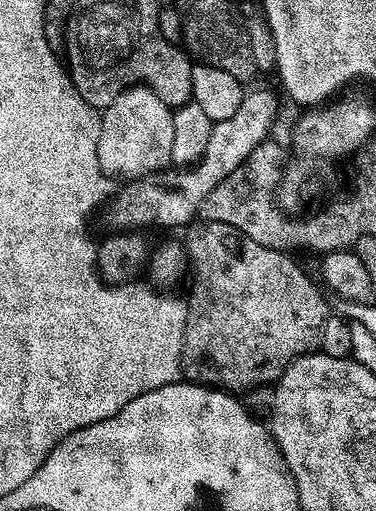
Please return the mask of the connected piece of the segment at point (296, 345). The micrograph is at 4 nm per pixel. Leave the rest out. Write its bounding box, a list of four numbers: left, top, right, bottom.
[179,219,329,394]

